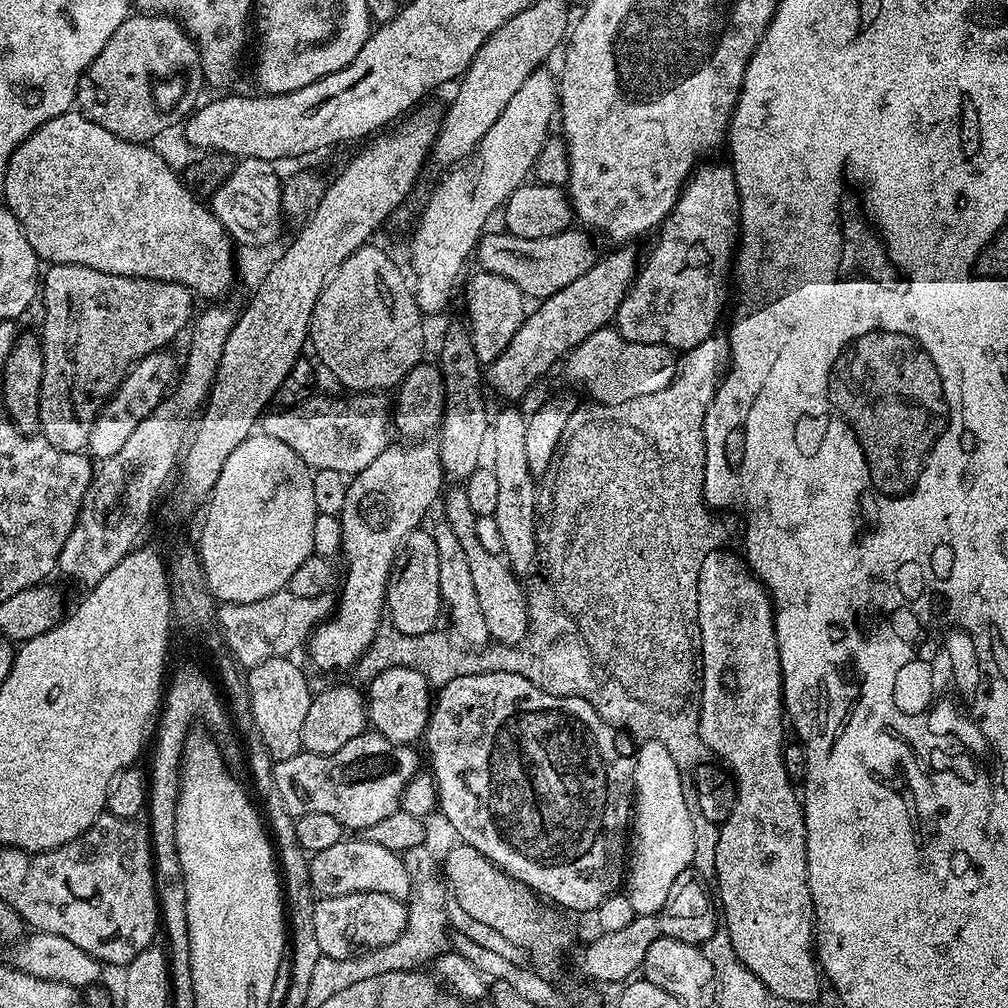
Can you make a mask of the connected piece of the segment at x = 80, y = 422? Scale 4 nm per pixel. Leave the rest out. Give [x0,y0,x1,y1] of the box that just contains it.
[39,264,194,452]

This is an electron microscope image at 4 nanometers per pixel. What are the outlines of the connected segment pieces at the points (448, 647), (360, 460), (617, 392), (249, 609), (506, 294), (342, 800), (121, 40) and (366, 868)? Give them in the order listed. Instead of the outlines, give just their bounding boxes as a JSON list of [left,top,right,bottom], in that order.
[[356,623,516,688],[258,394,388,478],[562,335,673,401],[219,590,334,670],[464,271,526,366],[274,730,422,830],[78,14,201,144],[308,838,410,901]]

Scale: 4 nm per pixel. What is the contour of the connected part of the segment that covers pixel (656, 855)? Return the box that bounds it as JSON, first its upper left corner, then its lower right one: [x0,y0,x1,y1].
[626,740,696,918]

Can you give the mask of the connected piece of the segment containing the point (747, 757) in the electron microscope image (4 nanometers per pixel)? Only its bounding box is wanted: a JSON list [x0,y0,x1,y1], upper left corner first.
[698,550,822,1003]

